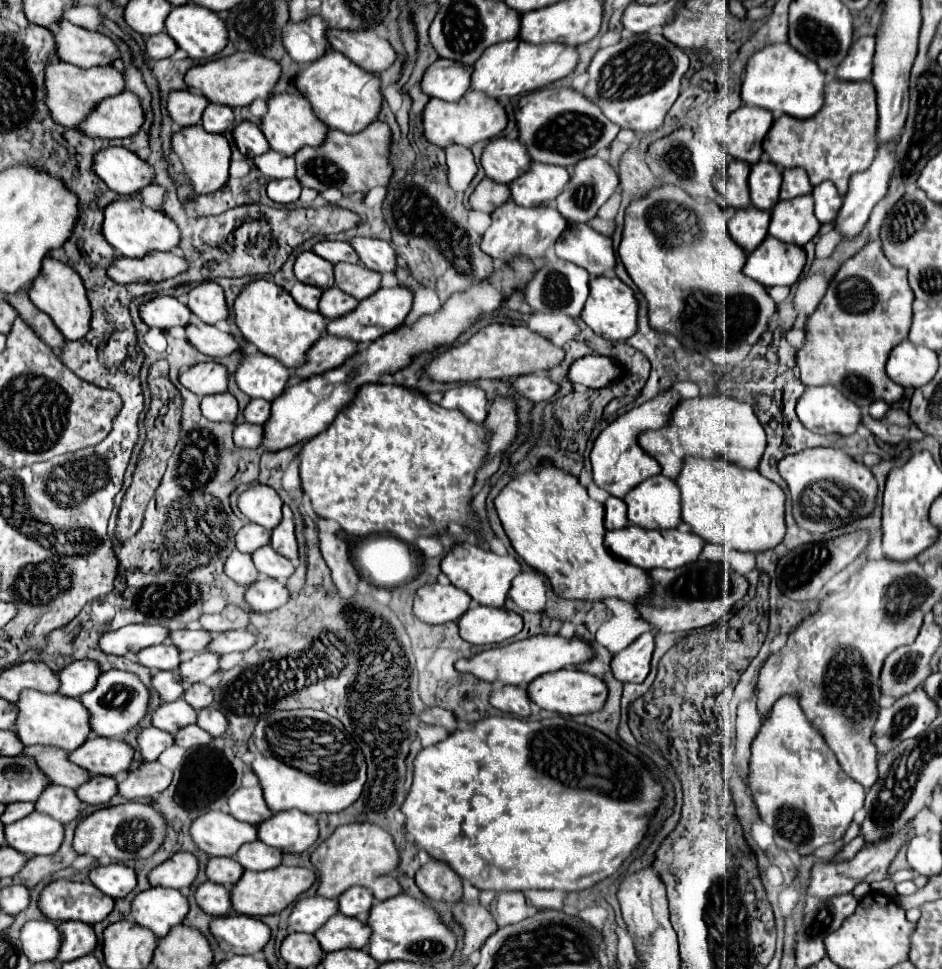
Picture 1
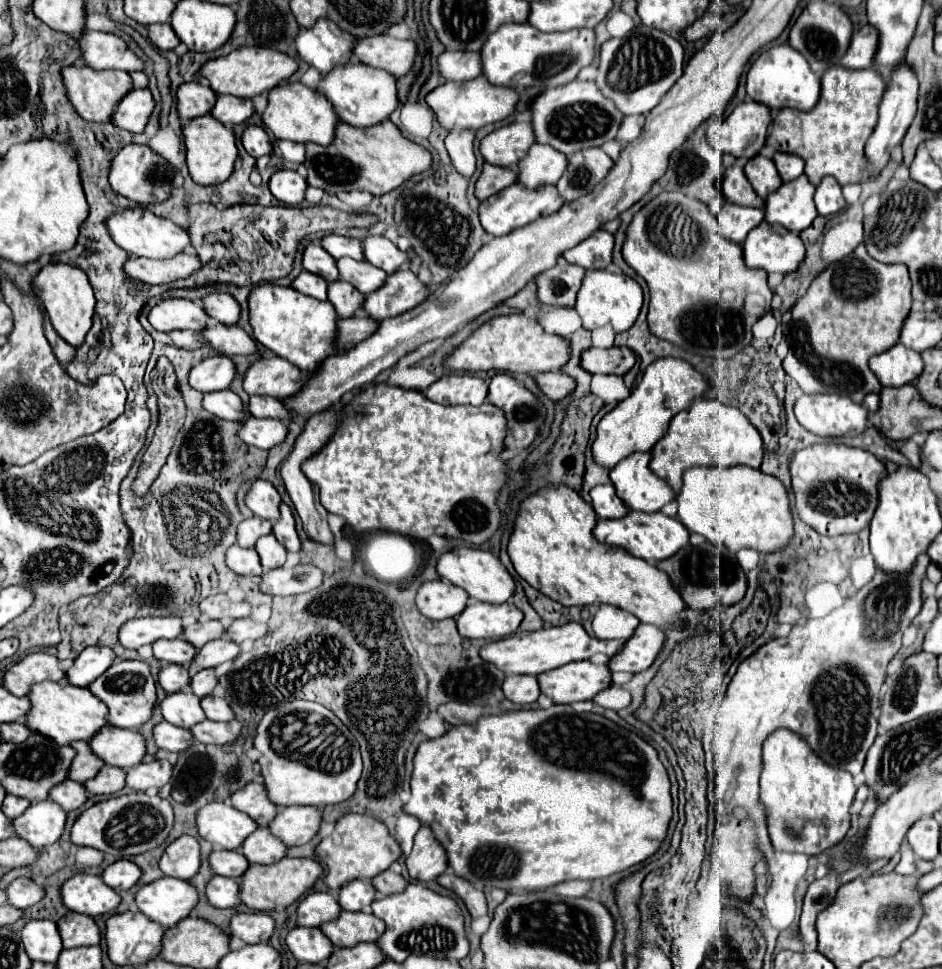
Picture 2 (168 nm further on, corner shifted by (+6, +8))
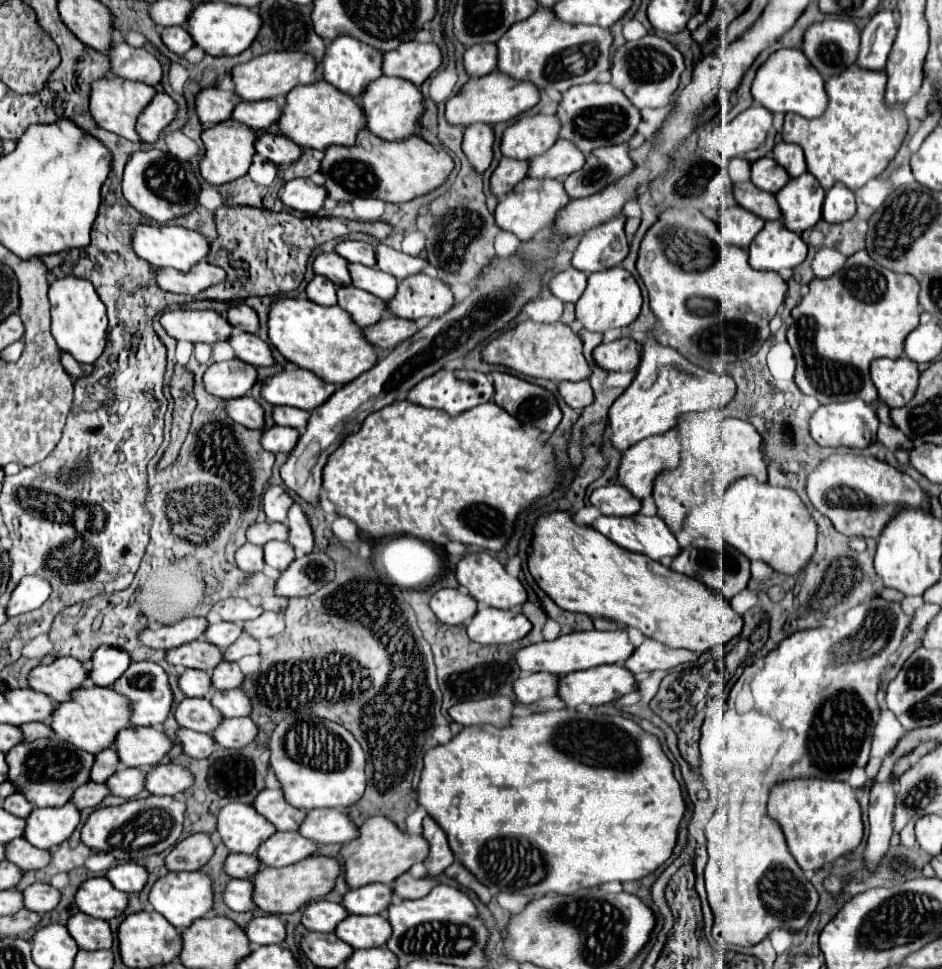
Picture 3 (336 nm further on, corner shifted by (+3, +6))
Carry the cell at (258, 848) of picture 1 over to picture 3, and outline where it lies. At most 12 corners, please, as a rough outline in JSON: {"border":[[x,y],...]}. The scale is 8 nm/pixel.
{"border":[[275,832],[259,844],[263,866],[289,866],[317,850],[297,832]]}

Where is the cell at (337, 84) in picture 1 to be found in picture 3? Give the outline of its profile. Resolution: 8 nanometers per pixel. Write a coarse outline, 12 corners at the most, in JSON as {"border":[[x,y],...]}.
{"border":[[381,76],[355,100],[383,140],[415,134],[419,88]]}

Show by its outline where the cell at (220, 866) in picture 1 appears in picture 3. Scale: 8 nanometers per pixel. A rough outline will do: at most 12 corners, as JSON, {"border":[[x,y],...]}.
{"border":[[229,854],[225,872],[231,878],[251,878],[259,860],[249,854]]}

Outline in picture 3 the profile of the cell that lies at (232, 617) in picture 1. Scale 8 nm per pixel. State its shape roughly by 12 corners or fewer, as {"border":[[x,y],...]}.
{"border":[[235,598],[213,606],[223,620],[243,622],[263,614],[263,608]]}

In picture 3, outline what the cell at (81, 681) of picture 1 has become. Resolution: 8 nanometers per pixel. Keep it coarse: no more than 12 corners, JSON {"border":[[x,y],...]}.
{"border":[[99,646],[89,664],[95,686],[111,686],[131,664],[129,654]]}

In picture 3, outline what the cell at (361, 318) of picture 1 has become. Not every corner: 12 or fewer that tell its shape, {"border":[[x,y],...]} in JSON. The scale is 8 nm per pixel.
{"border":[[425,274],[399,282],[391,316],[439,318],[451,290]]}

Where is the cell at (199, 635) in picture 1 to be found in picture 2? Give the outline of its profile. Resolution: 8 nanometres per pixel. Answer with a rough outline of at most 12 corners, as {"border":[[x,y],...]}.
{"border":[[218,620],[196,622],[184,628],[184,638],[200,650],[222,638],[226,626]]}

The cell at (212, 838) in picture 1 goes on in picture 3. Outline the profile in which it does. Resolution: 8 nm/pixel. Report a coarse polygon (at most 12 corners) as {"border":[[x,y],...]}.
{"border":[[251,804],[219,810],[217,832],[229,852],[255,854],[275,826]]}

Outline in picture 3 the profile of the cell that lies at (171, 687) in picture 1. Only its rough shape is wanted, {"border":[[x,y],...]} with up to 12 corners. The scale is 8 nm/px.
{"border":[[183,670],[179,688],[185,696],[203,698],[209,676],[203,670]]}

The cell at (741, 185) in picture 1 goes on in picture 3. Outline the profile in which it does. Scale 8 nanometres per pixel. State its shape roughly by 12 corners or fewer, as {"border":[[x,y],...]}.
{"border":[[737,182],[739,206],[765,220],[781,218],[775,196]]}

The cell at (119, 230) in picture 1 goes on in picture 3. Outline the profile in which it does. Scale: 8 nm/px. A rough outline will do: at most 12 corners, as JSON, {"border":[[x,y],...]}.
{"border":[[139,224],[133,250],[155,268],[189,270],[209,242],[177,224]]}

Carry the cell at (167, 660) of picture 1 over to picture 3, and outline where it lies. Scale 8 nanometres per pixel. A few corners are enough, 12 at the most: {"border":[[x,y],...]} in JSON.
{"border":[[205,640],[167,650],[173,666],[213,670],[223,652]]}

